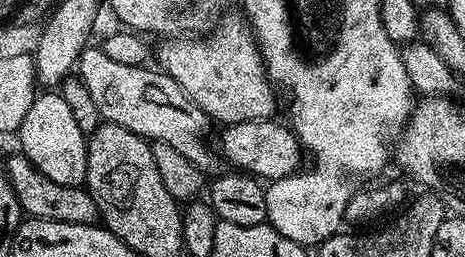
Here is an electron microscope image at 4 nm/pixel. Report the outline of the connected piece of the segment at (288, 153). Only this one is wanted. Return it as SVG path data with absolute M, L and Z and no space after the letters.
M277 119L244 121L224 126L220 131L222 132L220 156L224 160L226 157L233 164L230 166L234 170L244 171L258 179L271 182L290 177L302 168L303 146L301 142L297 140L296 133L288 124L282 123L280 125Z

